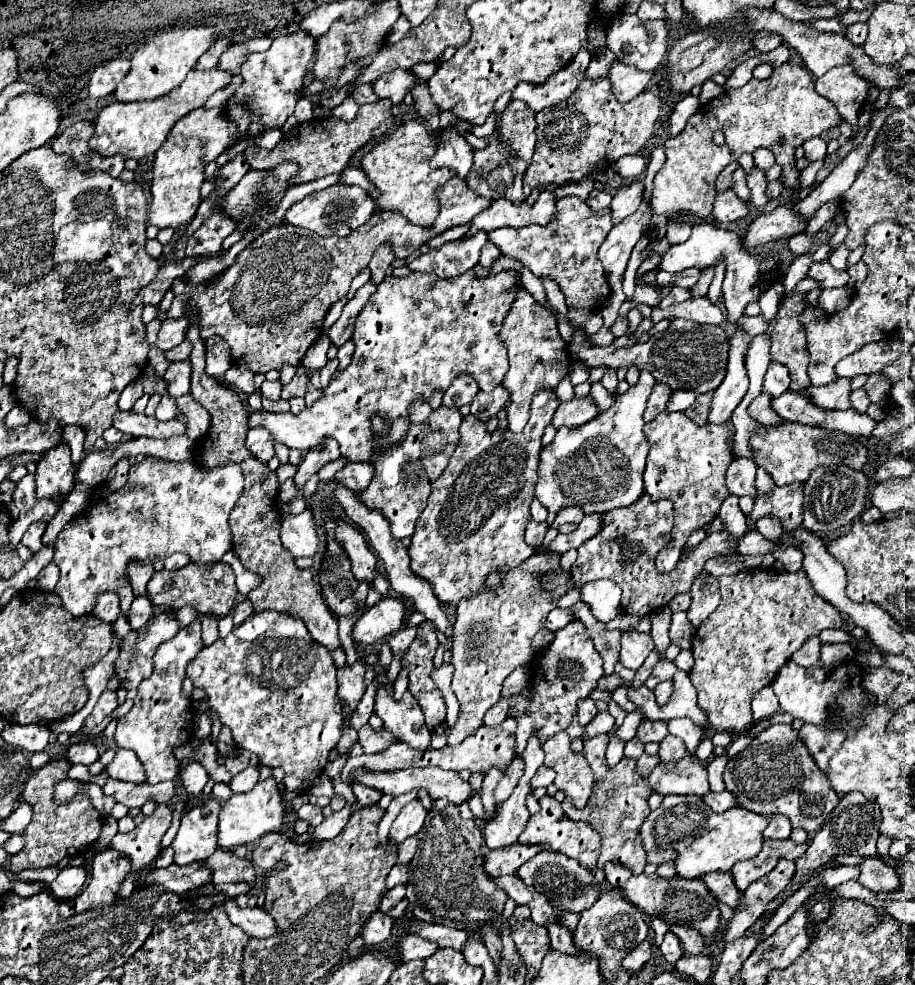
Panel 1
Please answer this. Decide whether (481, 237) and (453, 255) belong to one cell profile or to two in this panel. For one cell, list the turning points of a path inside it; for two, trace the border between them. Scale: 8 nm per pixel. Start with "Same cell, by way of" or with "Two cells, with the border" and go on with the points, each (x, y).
Same cell, by way of (466, 246)

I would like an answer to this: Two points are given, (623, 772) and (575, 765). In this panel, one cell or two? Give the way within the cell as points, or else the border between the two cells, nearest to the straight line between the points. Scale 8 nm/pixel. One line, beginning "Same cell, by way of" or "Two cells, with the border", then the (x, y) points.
Two cells, with the border (583, 752), (586, 761), (588, 761), (590, 767), (592, 768), (592, 771), (594, 772), (595, 780)

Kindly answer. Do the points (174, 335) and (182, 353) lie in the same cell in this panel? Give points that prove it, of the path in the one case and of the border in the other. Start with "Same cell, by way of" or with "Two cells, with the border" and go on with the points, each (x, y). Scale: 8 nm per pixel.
Two cells, with the border (165, 352), (170, 351), (170, 349), (174, 349), (174, 347), (177, 347), (178, 345), (180, 345), (180, 343), (182, 343), (182, 341), (186, 340)

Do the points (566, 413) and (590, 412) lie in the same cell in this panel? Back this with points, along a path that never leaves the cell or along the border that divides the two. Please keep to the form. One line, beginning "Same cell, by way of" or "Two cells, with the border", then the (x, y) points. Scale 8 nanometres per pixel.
Same cell, by way of (577, 417)

